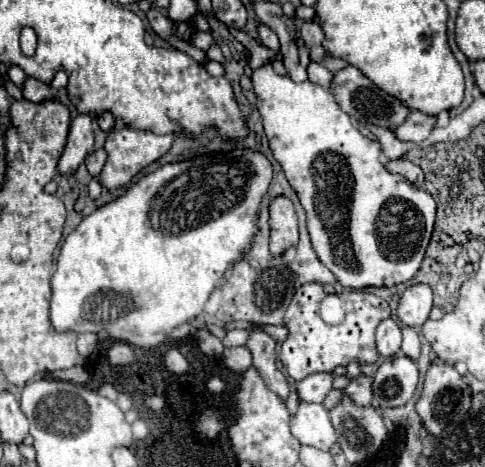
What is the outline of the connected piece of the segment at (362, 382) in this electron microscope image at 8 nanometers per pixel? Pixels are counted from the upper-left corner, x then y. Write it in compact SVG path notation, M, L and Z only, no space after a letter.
M358 376L354 378L346 388L344 388L344 396L352 398L352 402L356 406L370 406L372 402L372 380L366 376Z

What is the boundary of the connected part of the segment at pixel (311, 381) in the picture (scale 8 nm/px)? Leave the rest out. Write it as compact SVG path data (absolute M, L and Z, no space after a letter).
M312 374L300 382L294 384L294 390L298 392L300 402L322 402L326 394L332 390L332 374Z

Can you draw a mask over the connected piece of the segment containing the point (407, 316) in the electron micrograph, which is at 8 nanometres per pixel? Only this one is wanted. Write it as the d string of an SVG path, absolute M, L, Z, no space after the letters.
M414 284L406 288L406 292L402 294L396 312L404 326L416 328L428 320L430 310L432 310L432 290L428 288L428 284Z

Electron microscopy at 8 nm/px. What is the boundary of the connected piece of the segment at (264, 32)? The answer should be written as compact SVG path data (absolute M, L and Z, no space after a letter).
M258 24L258 26L256 26L256 32L258 32L260 42L262 42L264 46L268 46L268 48L272 48L272 50L276 50L276 52L278 52L278 48L280 48L278 36L276 36L276 34L266 26L266 24Z

